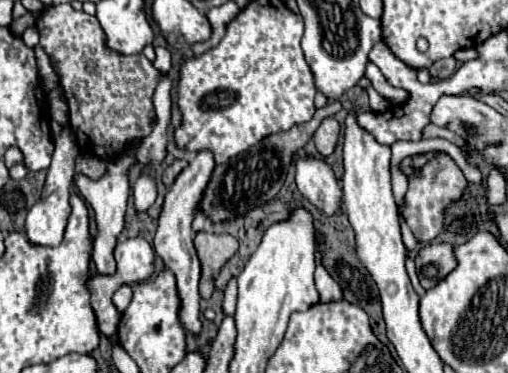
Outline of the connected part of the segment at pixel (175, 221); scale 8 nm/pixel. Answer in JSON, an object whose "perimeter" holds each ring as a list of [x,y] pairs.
{"perimeter":[[[204,150],[194,156],[194,160],[188,164],[186,170],[176,178],[174,186],[168,190],[164,208],[158,220],[158,232],[154,236],[154,250],[164,260],[164,266],[174,274],[178,298],[180,298],[180,326],[192,334],[200,336],[202,322],[200,322],[200,294],[198,294],[198,280],[200,280],[200,262],[194,250],[194,234],[192,234],[192,220],[198,210],[198,202],[202,200],[206,182],[210,180],[210,174],[214,170],[214,158],[212,152]]]}

